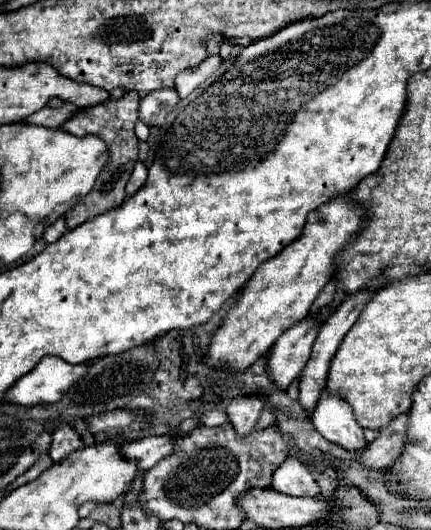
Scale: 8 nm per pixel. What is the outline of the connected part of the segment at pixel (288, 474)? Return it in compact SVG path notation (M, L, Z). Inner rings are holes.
M288 456L282 462L282 466L278 466L278 470L274 470L270 486L276 492L290 494L290 496L310 496L310 498L314 498L314 496L320 494L320 488L316 484L316 480L312 478L308 466L302 464L294 456Z

